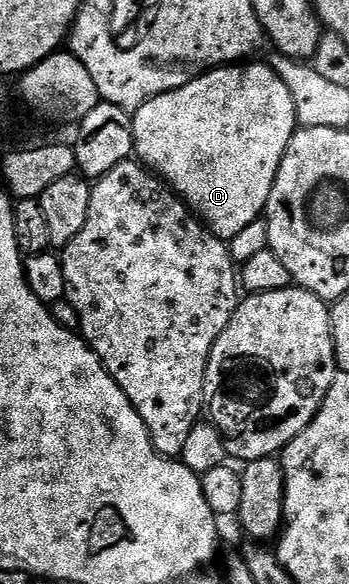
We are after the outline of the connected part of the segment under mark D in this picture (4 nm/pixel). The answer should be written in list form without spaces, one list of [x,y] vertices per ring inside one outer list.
[[[254,62],[215,67],[180,89],[152,97],[132,115],[134,155],[161,176],[223,241],[236,237],[240,229],[252,225],[265,212],[280,161],[294,132],[299,130],[296,105],[288,85],[284,85],[269,62]]]

